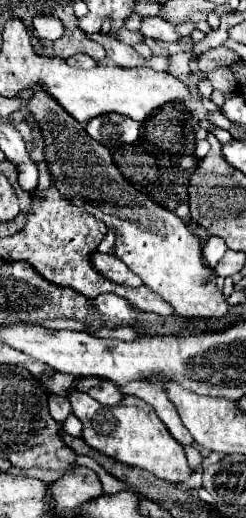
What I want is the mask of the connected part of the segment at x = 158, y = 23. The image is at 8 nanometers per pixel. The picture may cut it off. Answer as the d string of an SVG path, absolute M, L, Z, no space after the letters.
M141 17L141 29L139 29L145 37L151 39L159 39L159 41L167 41L167 43L175 43L179 39L175 25L167 23L161 17Z

